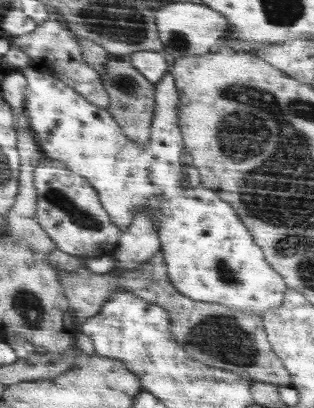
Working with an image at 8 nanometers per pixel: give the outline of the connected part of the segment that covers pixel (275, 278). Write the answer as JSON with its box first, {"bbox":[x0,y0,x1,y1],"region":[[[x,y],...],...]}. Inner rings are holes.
{"bbox":[22,66,287,316],"region":[[[29,66],[24,68],[22,71],[27,80],[24,101],[25,113],[29,119],[29,128],[34,132],[35,140],[37,144],[40,144],[39,147],[41,148],[44,157],[63,162],[71,171],[83,175],[83,177],[87,179],[87,181],[98,191],[99,198],[102,200],[102,205],[106,208],[107,213],[111,215],[113,221],[118,225],[118,227],[120,227],[120,229],[122,229],[122,231],[129,228],[132,221],[135,220],[135,214],[140,212],[140,210],[145,210],[145,212],[154,215],[154,223],[156,229],[158,229],[160,239],[159,252],[162,253],[166,262],[166,269],[168,269],[170,282],[175,285],[180,294],[194,300],[216,302],[238,310],[246,310],[247,312],[252,312],[258,316],[262,316],[264,313],[267,313],[268,310],[276,310],[278,306],[284,302],[287,283],[284,282],[283,275],[276,272],[276,270],[272,268],[271,264],[268,264],[262,248],[259,246],[259,243],[255,242],[254,236],[251,234],[251,231],[248,230],[247,225],[242,221],[239,215],[236,214],[235,207],[233,207],[229,202],[224,202],[215,190],[206,188],[202,185],[197,185],[196,187],[183,187],[180,184],[182,169],[179,160],[180,154],[185,153],[185,148],[183,143],[183,134],[180,130],[179,124],[179,93],[175,87],[175,78],[169,73],[169,70],[167,70],[167,73],[162,77],[162,80],[155,84],[155,108],[153,109],[151,134],[149,141],[147,142],[149,145],[143,147],[137,145],[127,137],[123,128],[116,123],[111,111],[108,111],[104,107],[96,106],[95,103],[88,102],[88,99],[84,98],[83,95],[74,89],[74,87],[68,86],[64,80],[52,75],[50,72],[36,70]]]}

